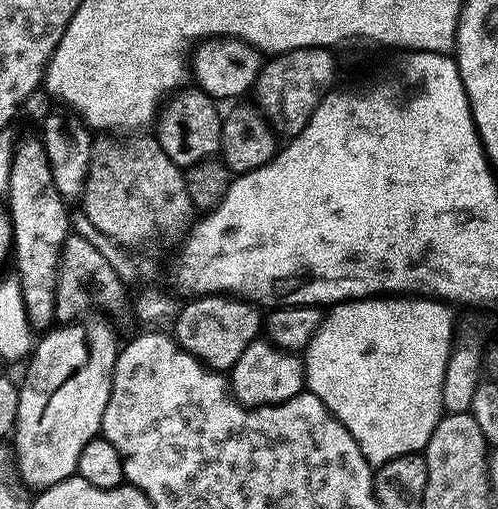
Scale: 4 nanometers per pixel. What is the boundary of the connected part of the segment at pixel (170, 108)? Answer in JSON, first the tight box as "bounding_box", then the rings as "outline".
{"bounding_box":[156,87,222,167],"outline":[[[183,87],[161,106],[156,118],[156,136],[164,155],[180,167],[209,161],[222,147],[222,118],[219,102],[197,87]]]}

